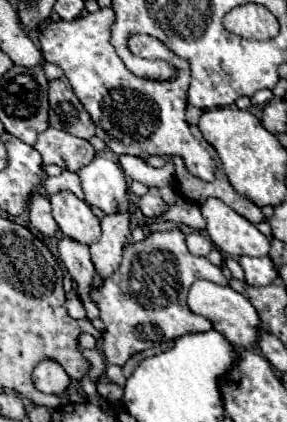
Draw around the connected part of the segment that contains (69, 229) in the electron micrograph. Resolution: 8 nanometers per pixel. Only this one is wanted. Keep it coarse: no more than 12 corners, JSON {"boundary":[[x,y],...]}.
{"boundary":[[76,194],[50,196],[64,236],[98,240],[100,220]]}

